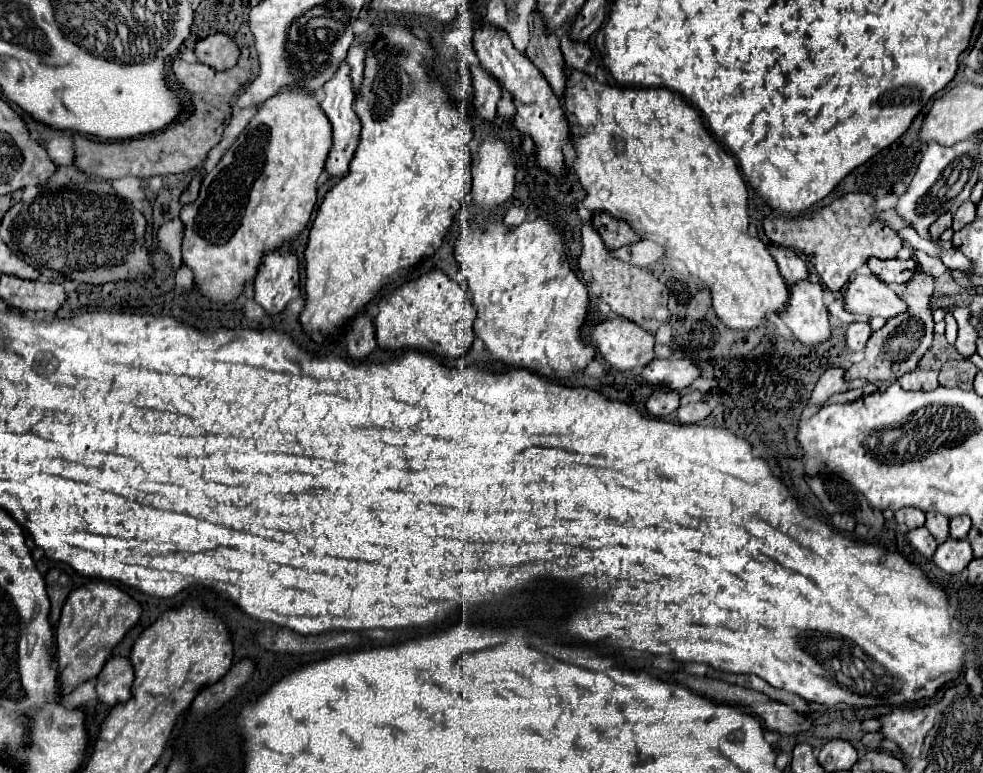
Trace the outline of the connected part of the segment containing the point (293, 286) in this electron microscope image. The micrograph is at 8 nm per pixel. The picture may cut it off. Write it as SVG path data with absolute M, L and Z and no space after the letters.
M267 251L255 277L255 301L269 313L281 313L293 297L299 297L301 273L295 253Z

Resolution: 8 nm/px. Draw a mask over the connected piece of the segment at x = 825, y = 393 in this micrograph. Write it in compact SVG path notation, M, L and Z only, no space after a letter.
M829 369L821 375L821 379L817 381L813 395L811 395L811 403L825 403L831 395L835 393L843 393L849 389L849 383L845 381L845 369Z

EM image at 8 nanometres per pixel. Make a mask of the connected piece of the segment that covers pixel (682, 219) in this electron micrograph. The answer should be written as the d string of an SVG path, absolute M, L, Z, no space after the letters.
M567 65L565 75L567 87L563 91L563 107L565 115L573 117L571 143L577 153L573 165L581 185L587 191L585 207L593 213L607 211L627 221L637 235L661 235L669 249L667 257L683 261L691 275L709 285L713 309L727 327L751 329L765 321L765 311L779 311L779 317L795 335L799 335L801 343L815 345L827 341L831 329L821 281L805 279L789 285L787 289L787 283L767 251L767 245L761 239L745 233L749 225L745 203L747 185L737 169L735 157L725 153L725 149L717 143L701 113L685 99L663 87L645 89L607 85Z

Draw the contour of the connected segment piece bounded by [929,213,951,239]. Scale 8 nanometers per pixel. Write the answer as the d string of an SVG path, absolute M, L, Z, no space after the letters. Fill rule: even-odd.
M943 213L933 225L931 225L931 237L933 239L939 239L939 235L945 231L945 229L949 229L951 227L951 213Z

